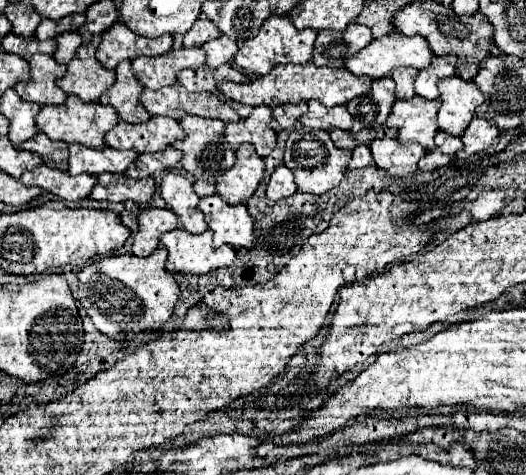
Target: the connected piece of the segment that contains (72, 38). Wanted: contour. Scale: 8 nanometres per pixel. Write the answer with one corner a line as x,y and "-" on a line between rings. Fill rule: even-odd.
66,32
66,34
60,34
56,38
58,42
58,50
54,52
54,58
58,64
68,64
72,60
72,56
76,54
76,50
80,48
82,44
82,38
78,32

